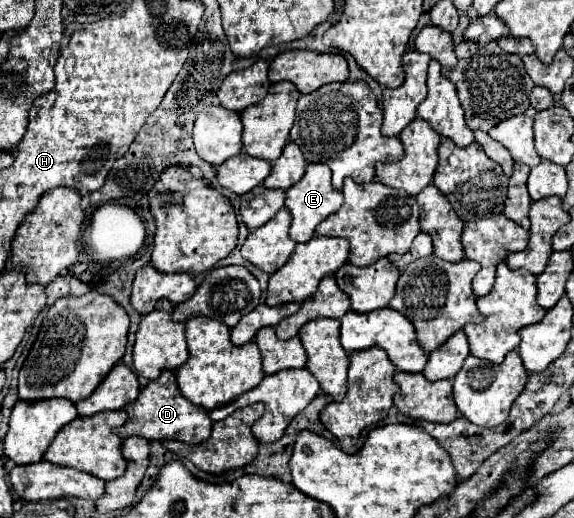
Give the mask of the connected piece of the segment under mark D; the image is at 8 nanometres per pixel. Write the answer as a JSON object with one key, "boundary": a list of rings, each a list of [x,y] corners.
{"boundary":[[[162,371],[162,375],[154,381],[150,381],[140,391],[138,399],[124,409],[128,413],[128,421],[122,427],[114,429],[114,433],[120,439],[130,437],[130,435],[138,435],[138,437],[144,437],[148,441],[176,439],[176,441],[184,441],[184,443],[190,443],[190,445],[198,445],[198,443],[204,443],[210,437],[212,421],[208,417],[208,411],[204,411],[202,407],[196,407],[194,403],[190,403],[178,391],[176,375],[172,371]]]}

